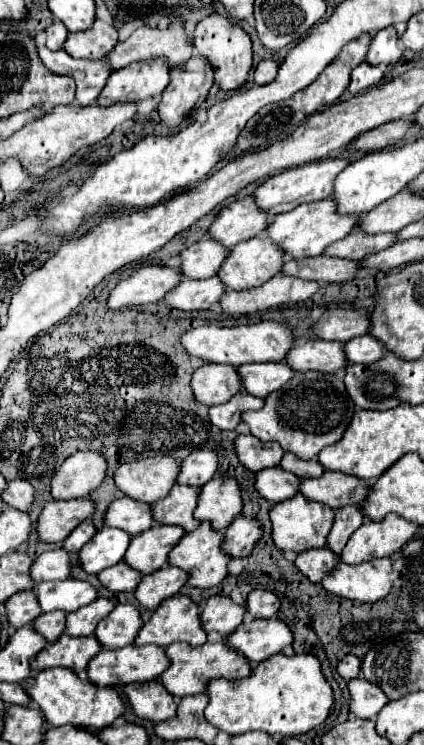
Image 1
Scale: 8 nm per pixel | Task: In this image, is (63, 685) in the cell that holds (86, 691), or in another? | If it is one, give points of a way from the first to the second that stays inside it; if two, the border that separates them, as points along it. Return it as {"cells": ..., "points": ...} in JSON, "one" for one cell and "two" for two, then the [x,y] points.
{"cells":"one","points":[[76,688]]}

